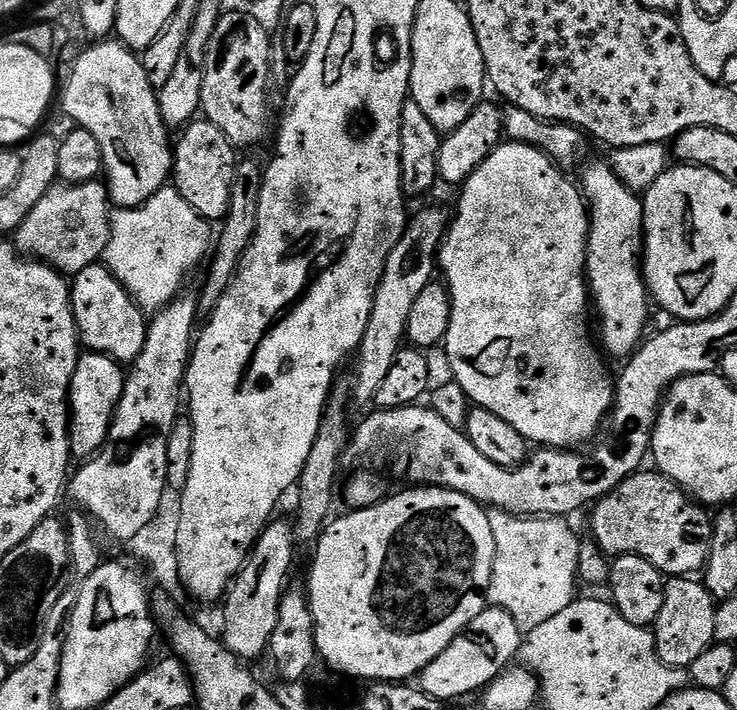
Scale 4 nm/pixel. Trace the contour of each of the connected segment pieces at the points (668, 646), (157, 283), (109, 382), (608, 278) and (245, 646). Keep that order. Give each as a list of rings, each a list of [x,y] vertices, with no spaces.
[[[672,578],[665,583],[662,610],[654,625],[656,652],[671,668],[691,669],[694,658],[716,640],[714,618],[718,602],[696,578]]]
[[[165,186],[158,189],[145,204],[139,204],[136,208],[116,208],[112,212],[112,236],[108,239],[108,249],[105,250],[103,259],[108,269],[124,281],[124,288],[145,313],[155,314],[181,295],[183,288],[180,287],[183,286],[184,279],[199,266],[204,255],[209,255],[214,232],[208,228],[211,228],[209,221],[203,220],[196,213],[194,206],[182,198],[175,186]]]
[[[85,351],[80,357],[78,366],[74,370],[72,379],[72,391],[70,393],[70,419],[68,422],[68,437],[72,447],[73,457],[91,458],[100,451],[100,447],[108,440],[108,431],[112,425],[112,419],[116,413],[118,402],[124,393],[126,372],[121,365],[117,364],[111,356],[103,356],[101,352]]]
[[[604,162],[604,164],[592,164],[585,170],[584,184],[582,183],[582,195],[587,203],[588,214],[590,217],[590,227],[588,229],[588,286],[590,289],[590,300],[594,305],[595,315],[596,312],[600,315],[600,336],[604,339],[602,348],[609,357],[612,355],[627,358],[636,351],[638,345],[641,343],[642,337],[645,335],[644,327],[648,324],[648,304],[650,305],[650,293],[648,290],[648,281],[644,279],[644,270],[642,267],[642,257],[644,254],[644,202],[643,199],[641,199],[641,197],[633,191],[633,189],[627,188],[627,186],[620,181],[618,174],[616,173],[616,169],[608,162]]]
[[[279,518],[273,519],[264,529],[248,553],[244,569],[236,576],[226,593],[224,607],[224,633],[222,639],[238,659],[253,662],[269,651],[274,626],[278,626],[280,599],[284,597],[288,575],[292,572],[292,559],[296,556],[298,541],[295,527]]]

